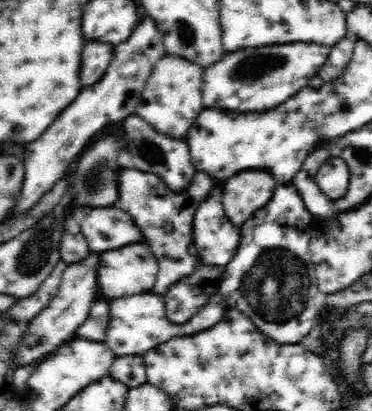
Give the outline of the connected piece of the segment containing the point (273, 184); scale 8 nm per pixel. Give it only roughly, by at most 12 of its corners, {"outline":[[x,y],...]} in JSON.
{"outline":[[262,169],[223,183],[223,209],[238,229],[279,185]]}

